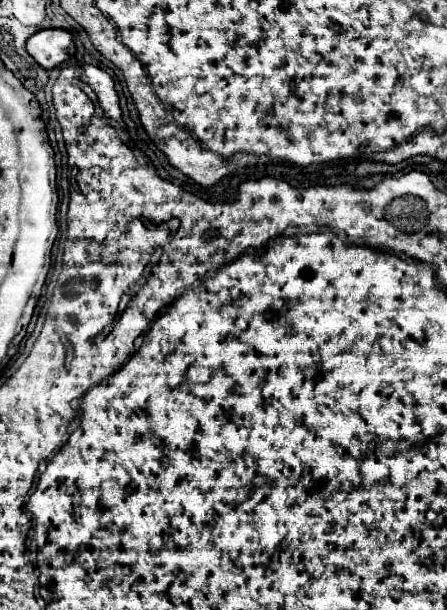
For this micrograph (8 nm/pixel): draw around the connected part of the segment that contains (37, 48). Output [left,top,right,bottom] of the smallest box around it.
[27,28,75,70]

